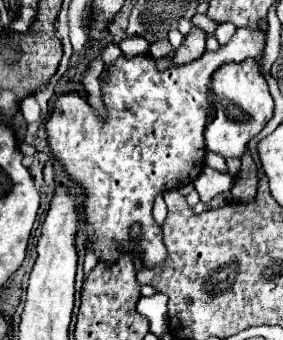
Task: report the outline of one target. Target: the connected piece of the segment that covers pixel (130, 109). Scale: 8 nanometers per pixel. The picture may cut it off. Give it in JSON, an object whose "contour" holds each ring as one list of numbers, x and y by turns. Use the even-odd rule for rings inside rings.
{"contour":[[236,29,234,37,220,47,218,51,204,51,202,57,184,63,170,65,160,71,152,55,136,55,132,59,120,55,108,69,100,83,104,117,88,103,88,97,82,91,62,93,54,101,54,111,46,121,46,141,50,145,52,157,58,161,62,171,84,191,84,207,86,207,86,235,88,245,92,245,98,261,106,265,114,265,124,253,130,253,142,267,158,267,166,261,168,251,162,241,162,229,152,217,152,205,156,195,178,189,182,185,192,183,200,171,204,169,206,145,204,145,204,129,210,107,210,85,212,73,222,63,236,63,242,59,258,59,264,47,264,31,252,29],[132,223,142,225,142,235,134,241,130,235]]}

